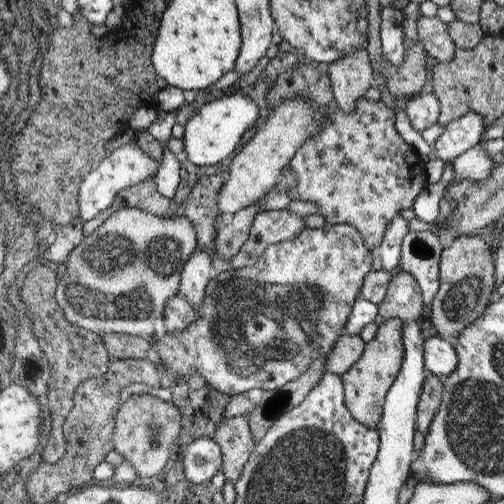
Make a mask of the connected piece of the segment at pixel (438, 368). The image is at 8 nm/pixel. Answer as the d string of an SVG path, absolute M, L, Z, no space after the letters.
M439 336L425 340L425 368L431 376L447 378L451 372L455 372L457 364L459 360L455 348L451 348Z

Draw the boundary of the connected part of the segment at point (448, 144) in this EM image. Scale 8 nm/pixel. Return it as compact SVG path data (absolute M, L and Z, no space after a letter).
M467 112L457 120L449 122L433 144L433 154L443 162L453 162L457 156L477 146L483 140L483 132L487 128L487 118L477 112Z

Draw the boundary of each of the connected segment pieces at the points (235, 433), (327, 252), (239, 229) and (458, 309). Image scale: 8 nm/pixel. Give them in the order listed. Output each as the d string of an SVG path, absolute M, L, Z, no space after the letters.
M241 416L223 420L213 440L221 446L221 452L225 454L225 482L235 486L235 482L241 478L243 466L249 462L249 456L255 448L255 440L249 432L249 420Z
M325 224L323 228L315 228L315 230L305 228L305 230L301 230L299 236L269 246L253 266L247 266L247 268L241 268L241 270L227 270L227 272L221 272L215 280L211 280L205 288L205 296L203 296L203 304L199 308L197 320L181 336L165 334L165 338L157 344L153 344L153 340L149 340L151 342L151 352L153 352L151 358L155 362L163 362L165 370L171 372L171 374L185 374L185 380L189 378L189 364L193 364L193 368L197 368L197 372L205 378L207 386L211 386L213 390L219 390L221 394L227 394L227 396L247 394L249 390L255 390L255 388L261 388L263 392L275 392L283 384L289 384L289 382L297 380L299 376L305 376L309 364L313 360L317 360L319 356L323 356L325 352L331 352L333 346L337 344L337 340L341 340L341 336L345 334L345 328L347 328L349 314L351 314L353 304L357 300L357 294L361 292L361 286L363 286L369 270L373 270L369 266L373 266L373 260L369 258L369 250L361 244L361 234L357 232L357 228L347 226L347 224L337 224L337 226Z
M257 200L255 204L251 204L249 208L243 208L241 212L233 214L233 220L217 230L217 238L215 238L215 256L219 256L223 262L229 262L239 250L241 246L247 242L253 220L257 214L261 214L265 208L261 206L261 202Z
M459 234L455 238L449 238L443 246L441 260L439 260L439 290L429 304L431 308L431 322L439 336L449 336L451 332L463 332L465 326L475 322L489 302L493 302L493 272L495 272L495 260L489 250L489 244L485 244L477 234L467 236Z

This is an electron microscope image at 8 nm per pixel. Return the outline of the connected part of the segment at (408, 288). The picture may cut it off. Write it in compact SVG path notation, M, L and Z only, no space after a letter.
M401 270L389 282L389 290L385 300L379 304L379 316L387 318L401 318L403 322L413 322L421 316L423 308L423 294L417 280L407 272Z

